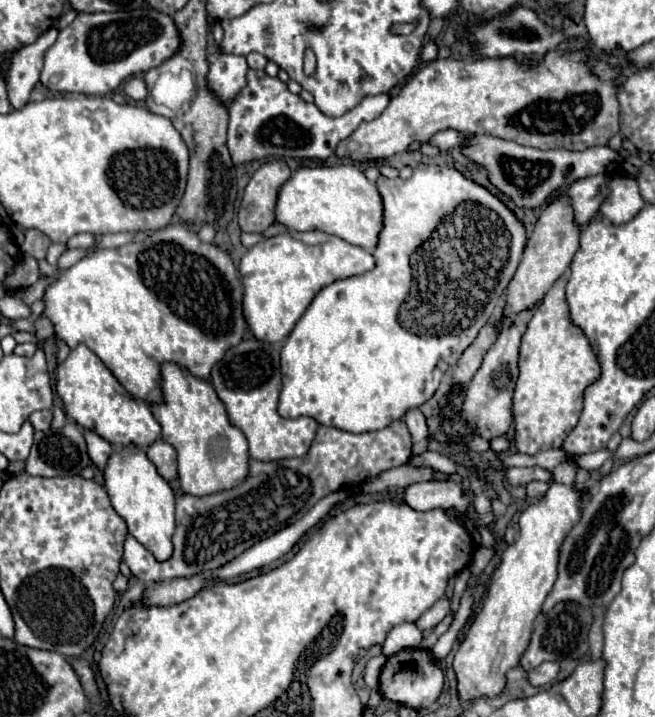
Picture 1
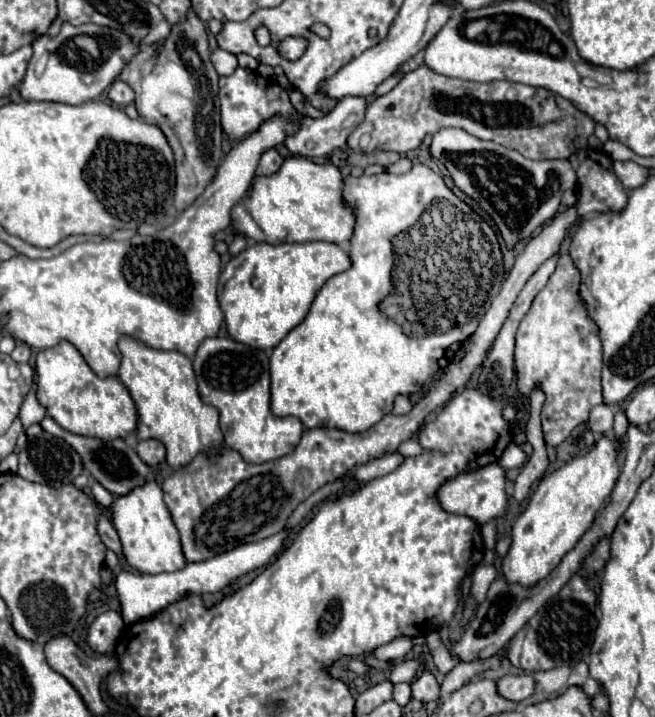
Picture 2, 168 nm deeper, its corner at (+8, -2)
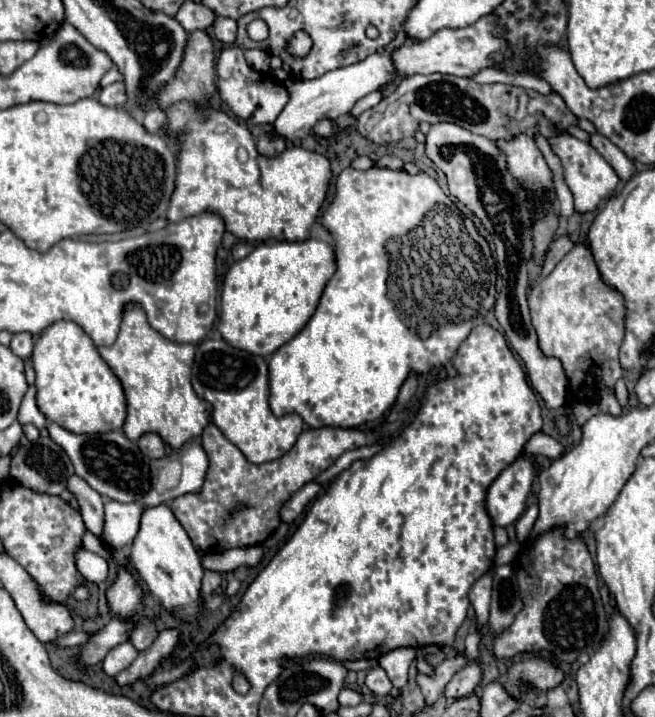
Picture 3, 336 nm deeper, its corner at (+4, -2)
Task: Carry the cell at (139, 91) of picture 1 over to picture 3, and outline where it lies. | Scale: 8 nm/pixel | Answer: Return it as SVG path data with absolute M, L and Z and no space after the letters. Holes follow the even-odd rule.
M114 82L106 88L102 88L100 92L100 104L110 106L110 108L122 108L126 102L126 92L124 92L124 84L122 82Z

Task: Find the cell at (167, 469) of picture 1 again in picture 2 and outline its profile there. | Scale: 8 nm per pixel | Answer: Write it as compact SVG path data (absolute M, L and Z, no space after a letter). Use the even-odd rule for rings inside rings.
M142 440L136 452L150 468L156 468L166 460L166 448L158 440Z

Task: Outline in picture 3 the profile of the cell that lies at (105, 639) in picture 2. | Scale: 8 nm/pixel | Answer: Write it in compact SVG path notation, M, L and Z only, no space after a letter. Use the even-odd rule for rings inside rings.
M74 630L74 632L68 632L68 634L60 636L58 642L54 640L54 644L58 644L58 648L70 648L70 646L82 646L86 640L88 640L86 632L76 632Z

